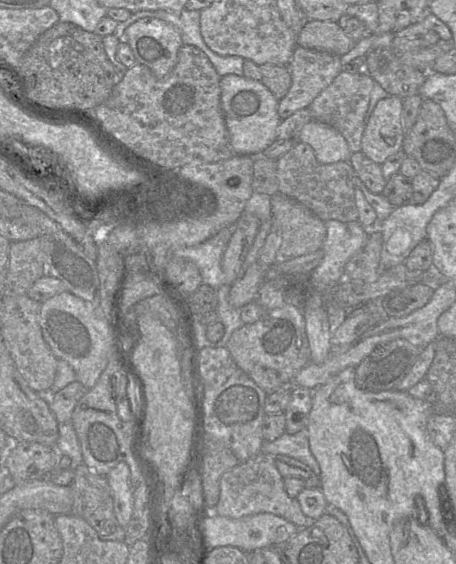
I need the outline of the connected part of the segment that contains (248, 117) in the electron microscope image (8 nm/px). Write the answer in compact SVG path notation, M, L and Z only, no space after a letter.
M223 76L220 87L220 103L232 150L238 155L260 157L274 142L277 128L282 121L278 114L279 100L264 84L245 76Z

